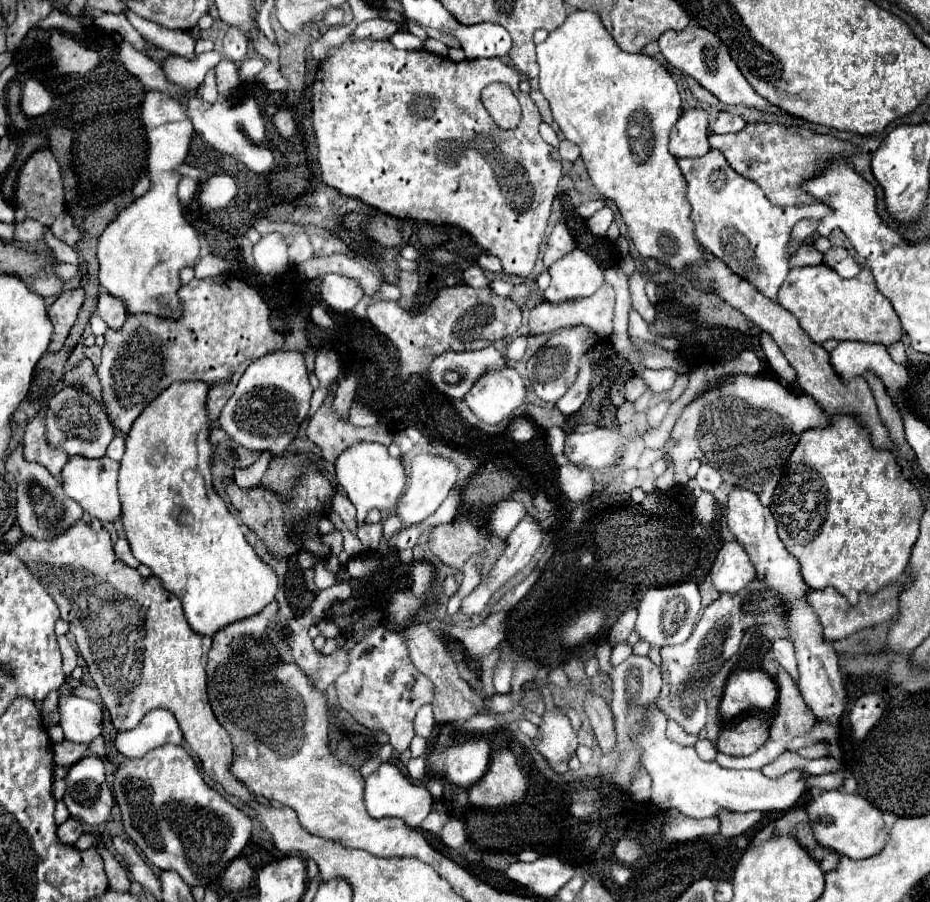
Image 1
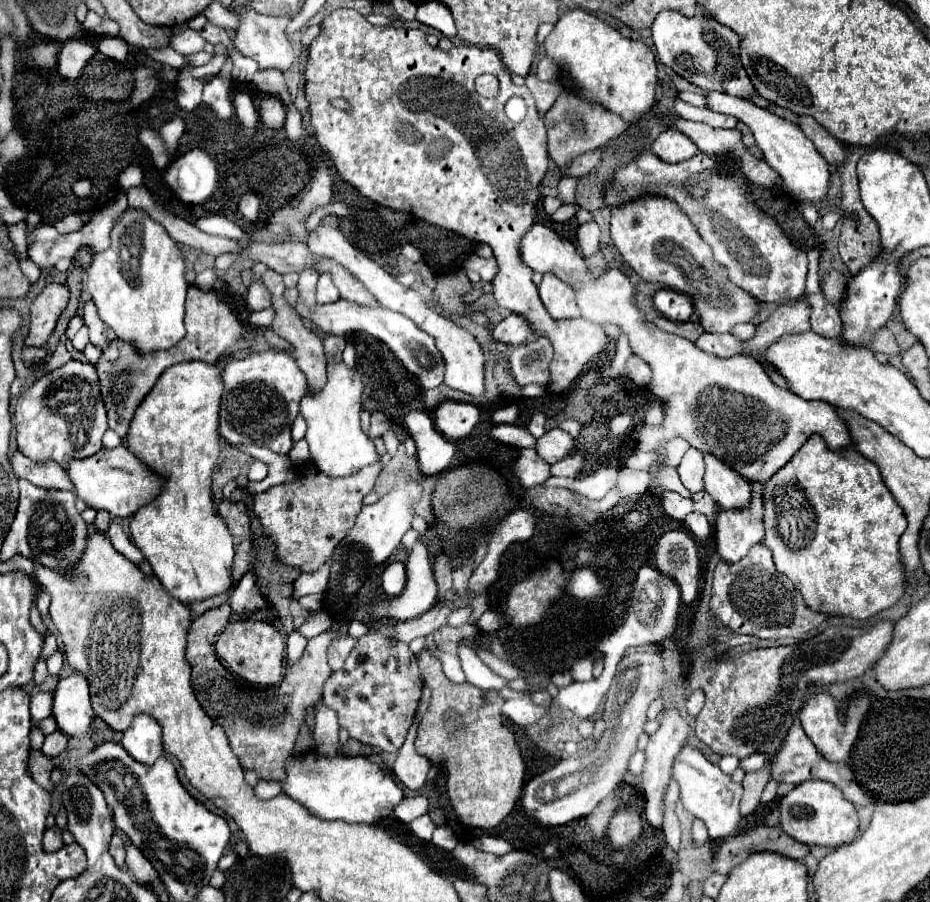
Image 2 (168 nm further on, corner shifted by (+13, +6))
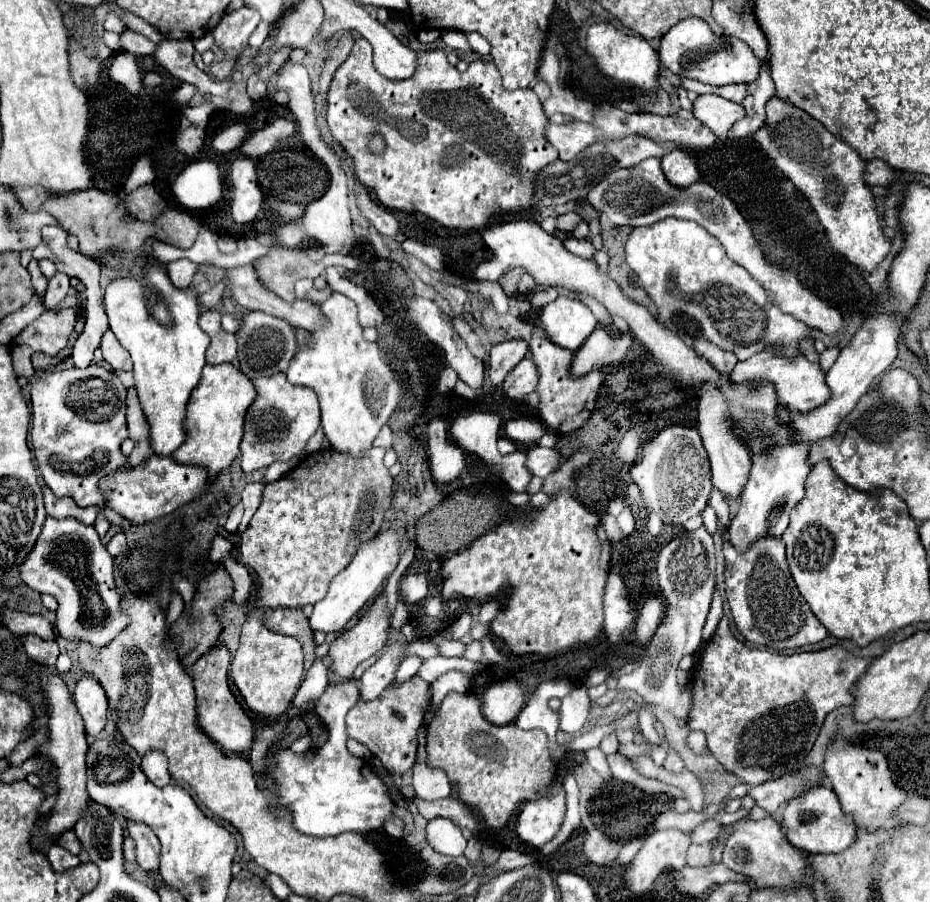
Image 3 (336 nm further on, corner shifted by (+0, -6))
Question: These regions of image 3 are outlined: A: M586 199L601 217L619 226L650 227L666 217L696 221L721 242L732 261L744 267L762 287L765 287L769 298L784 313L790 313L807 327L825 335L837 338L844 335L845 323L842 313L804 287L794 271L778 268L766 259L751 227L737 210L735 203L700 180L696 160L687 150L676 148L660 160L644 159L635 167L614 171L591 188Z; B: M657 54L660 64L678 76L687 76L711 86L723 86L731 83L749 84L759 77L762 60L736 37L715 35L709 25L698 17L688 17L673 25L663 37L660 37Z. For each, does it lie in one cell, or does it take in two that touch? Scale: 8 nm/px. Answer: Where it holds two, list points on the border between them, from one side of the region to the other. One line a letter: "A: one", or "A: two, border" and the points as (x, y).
A: two, border (660, 160), (659, 166), (664, 177), (675, 186), (685, 188), (694, 181), (699, 180)
B: one

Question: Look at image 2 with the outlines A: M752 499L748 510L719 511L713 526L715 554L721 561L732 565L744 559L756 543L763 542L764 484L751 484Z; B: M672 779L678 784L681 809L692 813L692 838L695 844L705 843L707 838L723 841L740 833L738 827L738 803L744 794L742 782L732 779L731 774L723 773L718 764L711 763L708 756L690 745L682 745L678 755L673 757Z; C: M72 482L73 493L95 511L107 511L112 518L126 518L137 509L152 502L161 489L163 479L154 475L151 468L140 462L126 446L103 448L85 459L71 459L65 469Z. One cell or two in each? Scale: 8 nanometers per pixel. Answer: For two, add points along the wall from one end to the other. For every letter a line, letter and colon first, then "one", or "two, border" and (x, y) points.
A: one
B: two, border (692, 818), (698, 817), (704, 823), (709, 837)
C: one

